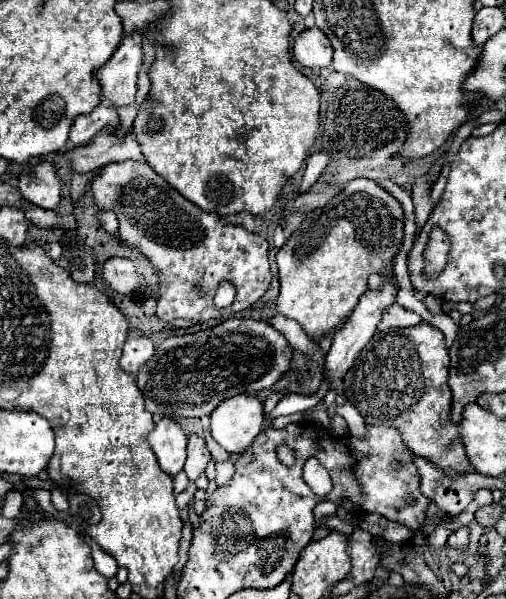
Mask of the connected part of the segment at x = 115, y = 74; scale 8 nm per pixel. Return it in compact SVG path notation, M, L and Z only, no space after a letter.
M134 34L124 36L114 56L98 70L98 82L102 96L112 102L114 108L130 106L136 94L136 78L142 66L144 54Z

